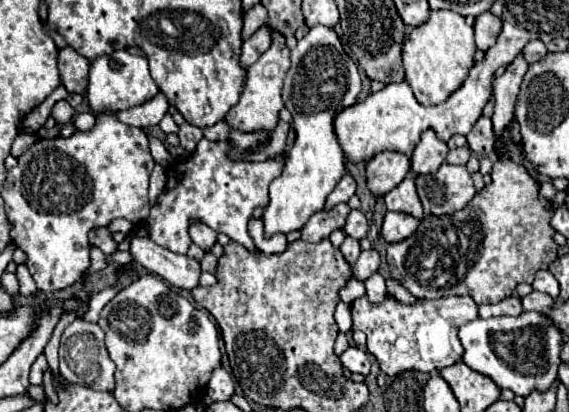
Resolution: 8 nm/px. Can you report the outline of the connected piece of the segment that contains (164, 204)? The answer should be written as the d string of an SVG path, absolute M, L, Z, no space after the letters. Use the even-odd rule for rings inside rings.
M203 137L189 159L179 159L169 165L165 191L159 195L159 203L151 207L151 215L147 217L151 241L186 255L191 245L189 225L197 219L217 233L225 233L247 251L259 251L247 231L247 223L255 207L267 205L269 183L281 173L285 153L271 161L231 161L229 149L229 141L209 141Z

